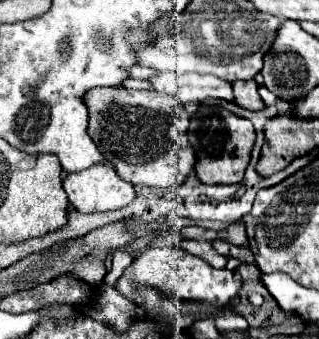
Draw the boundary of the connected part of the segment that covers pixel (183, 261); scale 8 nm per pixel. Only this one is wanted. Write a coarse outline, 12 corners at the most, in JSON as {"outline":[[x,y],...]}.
{"outline":[[179,246],[147,248],[117,290],[133,280],[175,300],[227,304],[243,280]]}

